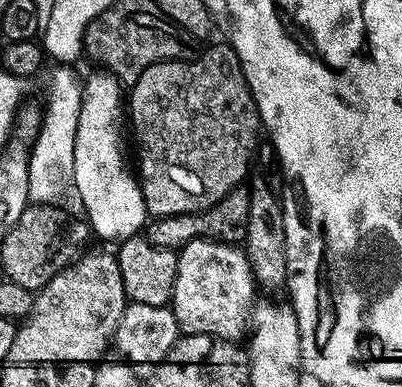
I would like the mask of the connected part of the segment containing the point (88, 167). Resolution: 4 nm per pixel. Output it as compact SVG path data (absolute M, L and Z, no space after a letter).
M101 69L95 75L85 76L82 88L82 108L80 109L79 127L76 129L75 163L76 173L72 183L86 206L85 218L95 236L102 239L121 241L133 239L147 226L148 212L142 199L139 180L133 174L126 175L126 159L122 156L122 127L124 131L124 87L115 75Z

